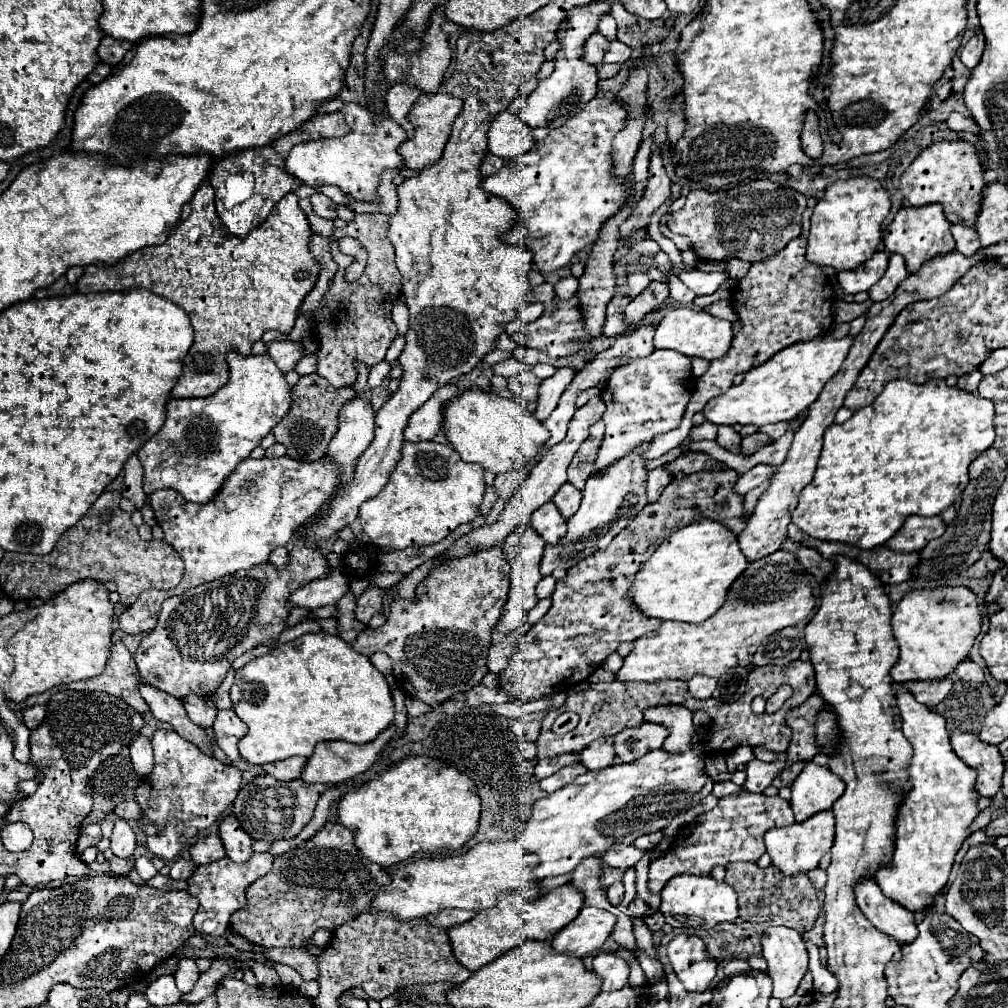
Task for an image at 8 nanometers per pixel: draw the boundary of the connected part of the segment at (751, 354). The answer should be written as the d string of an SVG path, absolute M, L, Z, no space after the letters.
M793 238L785 246L785 250L769 256L769 260L751 264L749 272L735 284L731 292L731 302L741 322L739 332L735 334L729 352L723 358L711 360L707 372L697 378L697 386L691 394L681 426L661 436L655 436L649 442L649 450L643 452L647 460L659 458L679 446L683 440L687 440L693 414L703 410L711 398L727 392L727 388L733 384L735 374L745 374L747 370L767 362L773 354L791 346L793 342L811 340L829 332L833 324L833 290L819 266L805 260L805 248L805 238Z

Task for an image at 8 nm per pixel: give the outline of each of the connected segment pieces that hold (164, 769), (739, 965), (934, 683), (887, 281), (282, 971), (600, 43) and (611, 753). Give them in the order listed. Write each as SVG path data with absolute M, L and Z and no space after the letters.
M157 730L151 738L153 752L155 752L155 768L153 772L135 788L135 802L141 806L143 818L149 820L157 828L155 838L147 838L147 848L165 862L173 862L187 842L197 836L201 830L215 824L223 818L225 810L233 804L239 788L241 788L241 772L233 764L223 764L215 756L201 752L195 744L181 738L175 730Z
M732 959L724 967L724 973L727 978L737 974L747 974L750 972L751 967L745 959Z
M945 676L945 680L917 680L909 684L909 692L915 696L917 702L931 708L951 692L951 686L953 686L951 676Z
M891 254L889 258L889 268L885 270L885 274L881 276L881 280L877 284L871 286L869 290L869 298L873 302L881 302L885 298L889 298L895 288L907 278L907 268L905 268L905 260L899 256L899 254Z
M277 964L275 970L277 970L277 974L279 974L279 978L281 978L281 983L285 987L298 988L303 982L301 975L293 968L289 968L289 966Z
M595 32L595 34L589 36L589 40L585 42L585 48L583 48L583 56L581 56L581 58L583 58L585 62L597 66L597 64L603 62L603 56L605 56L607 50L609 50L609 40L607 40L603 34Z
M597 738L593 744L583 748L579 752L579 764L587 770L603 770L611 764L615 764L615 750L613 750L613 738Z

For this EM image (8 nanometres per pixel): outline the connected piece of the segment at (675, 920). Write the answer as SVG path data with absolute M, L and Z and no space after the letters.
M681 874L669 880L669 884L661 892L661 914L665 916L667 924L673 928L695 928L695 930L709 930L719 922L735 920L737 918L737 892L729 888L725 882L717 882L711 876L693 876Z

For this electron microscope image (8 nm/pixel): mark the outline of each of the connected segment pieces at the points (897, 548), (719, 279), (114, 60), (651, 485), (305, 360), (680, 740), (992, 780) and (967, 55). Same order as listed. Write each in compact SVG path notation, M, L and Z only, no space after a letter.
M909 516L901 530L885 544L893 548L893 552L915 552L925 548L925 544L933 538L939 538L945 532L945 524L939 516L923 518L923 516Z
M673 266L673 272L681 276L681 280L697 294L713 294L721 284L725 284L729 280L727 272L701 272L701 270L693 270L693 272L685 272Z
M103 36L101 38L101 44L97 48L97 54L101 58L101 62L109 64L109 66L115 66L123 60L125 52L131 48L133 44L127 42L127 40L117 40L117 38L111 38L111 36Z
M665 468L651 470L647 476L647 504L657 500L657 496L661 496L661 492L669 482L671 482L671 474Z
M307 354L307 356L303 356L303 358L297 362L295 372L299 372L301 376L303 376L303 374L311 374L311 372L315 372L315 354Z
M653 706L643 712L645 722L657 722L669 730L669 736L663 744L663 750L669 754L677 752L689 752L693 750L693 736L697 734L697 728L693 726L691 712L683 706Z
M953 732L951 746L967 766L977 770L975 788L979 796L993 798L1001 790L1001 776L1005 770L999 748L977 740L973 732Z
M977 32L973 38L969 38L969 42L963 46L959 58L961 62L967 66L967 68L975 68L981 60L981 54L983 54L983 48L985 48L985 38L981 32Z

